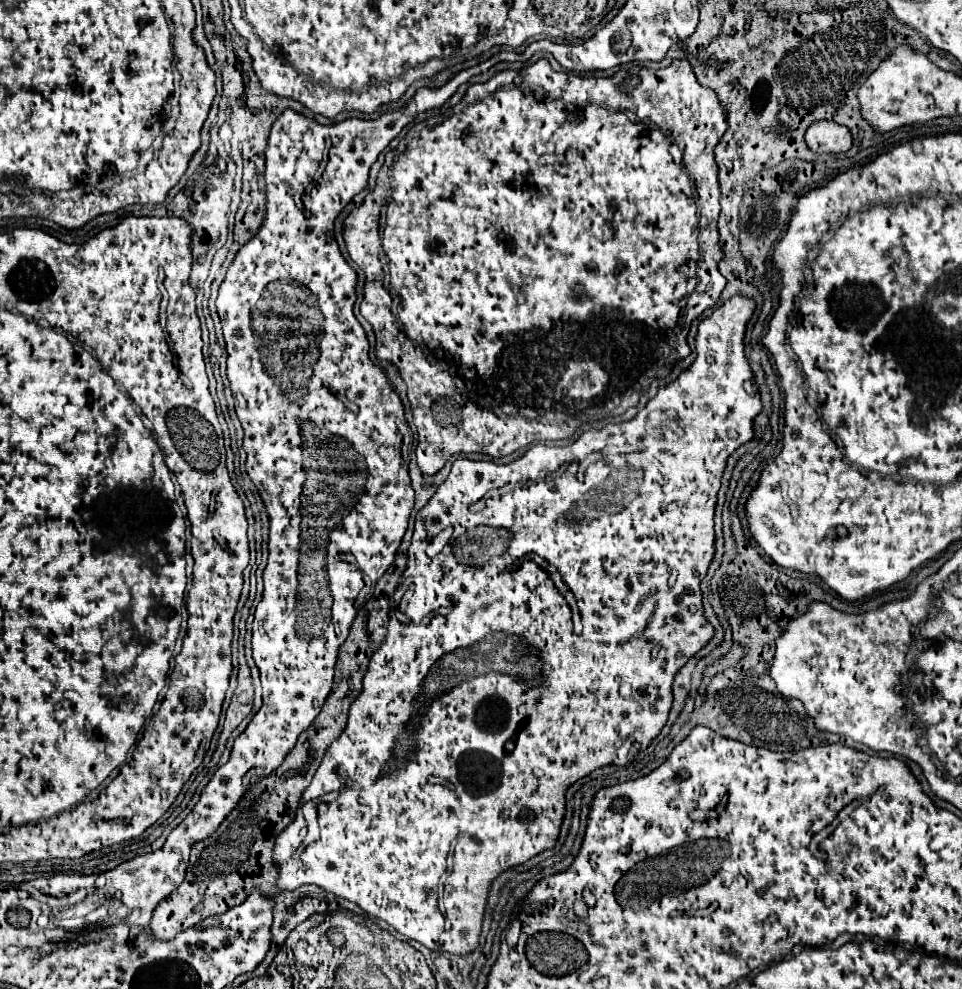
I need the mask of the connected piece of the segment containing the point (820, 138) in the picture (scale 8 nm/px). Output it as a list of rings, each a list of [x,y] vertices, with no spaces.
[[[828,120],[814,122],[806,130],[804,140],[812,152],[848,152],[852,146],[852,136],[848,128]]]

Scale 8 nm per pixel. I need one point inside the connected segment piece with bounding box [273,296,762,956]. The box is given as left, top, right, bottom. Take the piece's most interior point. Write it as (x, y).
(531, 743)

